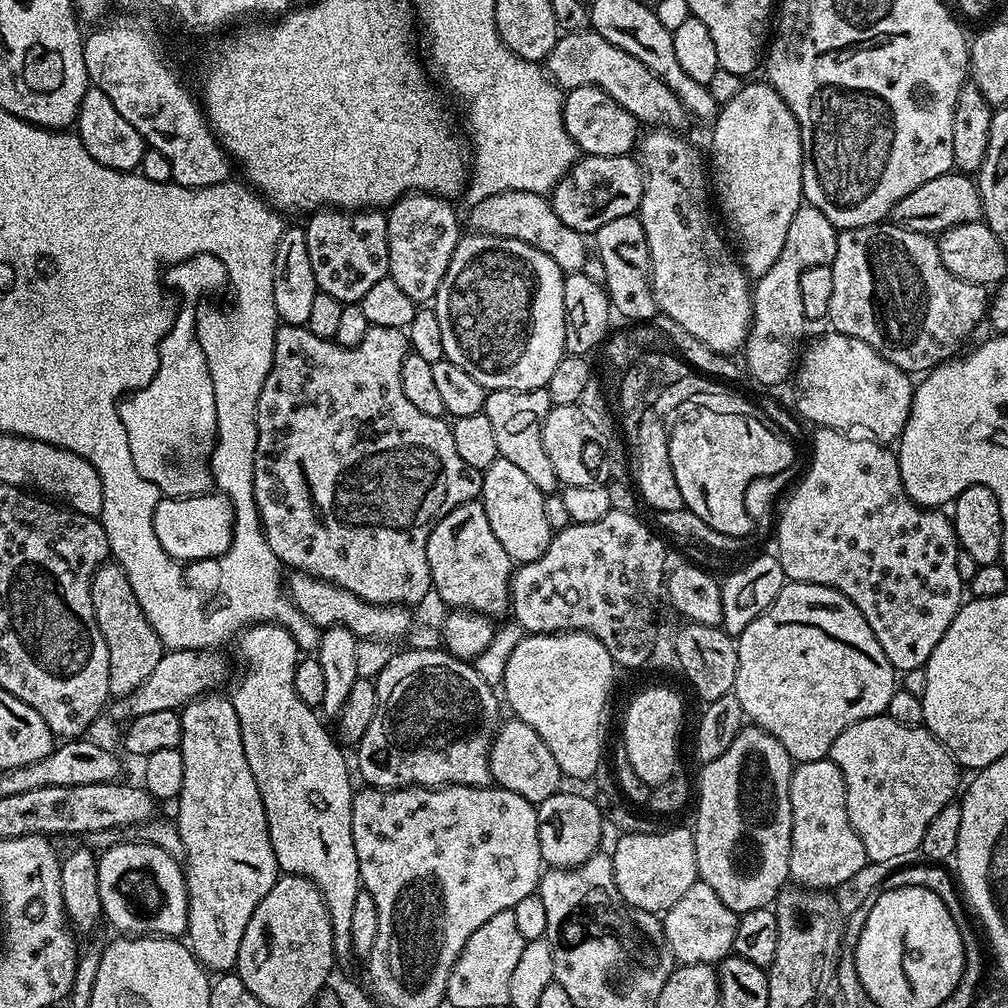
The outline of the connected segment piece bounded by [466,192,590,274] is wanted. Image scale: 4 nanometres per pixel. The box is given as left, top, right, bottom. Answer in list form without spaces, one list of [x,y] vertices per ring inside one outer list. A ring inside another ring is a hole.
[[[503,192],[502,194],[494,194],[490,198],[484,198],[482,202],[471,205],[468,220],[466,216],[466,224],[468,224],[473,233],[483,234],[485,236],[501,236],[502,238],[510,238],[517,244],[528,244],[531,248],[542,254],[546,254],[550,258],[554,258],[557,269],[561,273],[583,272],[584,263],[590,254],[590,248],[584,245],[585,237],[578,230],[570,230],[570,226],[566,226],[566,222],[562,222],[562,218],[558,218],[558,214],[554,214],[552,209],[552,201],[547,195],[538,192]]]

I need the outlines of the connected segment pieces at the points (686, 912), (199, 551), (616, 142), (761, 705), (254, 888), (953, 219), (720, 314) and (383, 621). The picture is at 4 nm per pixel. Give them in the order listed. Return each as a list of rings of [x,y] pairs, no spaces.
[[[697,878],[694,886],[670,906],[668,912],[663,913],[662,923],[664,937],[672,951],[673,961],[680,964],[710,964],[719,965],[720,961],[733,955],[734,934],[736,933],[736,921],[738,914],[714,894],[714,889],[706,886]]]
[[[223,494],[170,496],[160,499],[154,512],[154,534],[171,557],[181,562],[224,556],[233,534],[233,510]]]
[[[594,86],[567,89],[564,98],[564,125],[581,153],[589,156],[626,156],[641,139],[641,121]]]
[[[785,582],[778,598],[742,630],[736,649],[738,674],[734,691],[738,702],[742,702],[745,717],[755,727],[778,738],[793,761],[801,764],[825,759],[832,751],[834,738],[846,726],[887,713],[890,698],[898,690],[898,673],[890,658],[886,658],[886,650],[878,646],[878,638],[874,638],[874,630],[870,630],[858,606],[826,586]]]
[[[209,694],[190,700],[180,712],[184,731],[179,746],[183,777],[182,790],[174,804],[176,832],[180,835],[181,846],[188,851],[188,857],[182,860],[184,881],[188,887],[186,940],[200,965],[212,974],[228,974],[235,969],[242,934],[246,934],[246,926],[250,926],[250,918],[258,902],[270,894],[270,886],[274,886],[278,878],[266,810],[262,806],[262,794],[258,794],[258,782],[254,782],[250,762],[246,762],[238,714],[231,699],[220,695],[224,694]]]
[[[959,170],[942,174],[938,178],[930,178],[930,182],[922,182],[918,190],[910,190],[902,202],[892,207],[891,223],[897,224],[911,232],[927,232],[939,234],[959,224],[974,224],[984,219],[982,198],[976,188],[976,181],[971,175]]]
[[[675,131],[649,132],[652,133],[649,136],[647,133],[638,144],[644,170],[644,193],[638,215],[642,230],[646,230],[656,307],[694,338],[710,346],[710,350],[739,353],[752,324],[753,285],[714,215],[705,157],[703,160],[699,150]]]
[[[292,572],[289,577],[286,580],[288,599],[292,600],[294,606],[321,630],[333,628],[340,624],[343,628],[350,629],[360,640],[382,640],[385,642],[393,642],[392,640],[406,635],[408,631],[408,635],[413,631],[414,623],[412,624],[412,616],[408,613],[411,611],[407,607],[398,604],[371,604],[354,594],[350,594],[350,590],[342,590],[325,580],[316,580],[305,572]]]

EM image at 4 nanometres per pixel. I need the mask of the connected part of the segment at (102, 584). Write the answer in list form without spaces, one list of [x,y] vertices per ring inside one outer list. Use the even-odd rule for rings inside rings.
[[[114,562],[100,566],[91,582],[91,602],[95,608],[95,620],[102,630],[103,640],[107,646],[107,657],[110,661],[109,693],[116,698],[129,696],[150,676],[158,666],[164,653],[164,647],[157,632],[145,618],[130,587],[125,572]]]

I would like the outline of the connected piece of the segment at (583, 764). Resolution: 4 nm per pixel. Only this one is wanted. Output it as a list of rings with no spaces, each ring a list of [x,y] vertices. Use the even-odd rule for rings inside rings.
[[[537,632],[535,634],[526,634],[520,639],[518,646],[514,646],[514,654],[510,654],[510,662],[506,662],[506,670],[502,681],[505,696],[503,696],[503,699],[506,704],[506,699],[508,699],[509,706],[516,711],[513,712],[515,719],[529,724],[538,734],[538,738],[542,738],[542,742],[546,742],[550,754],[554,754],[554,762],[558,762],[561,773],[567,779],[569,776],[572,780],[588,780],[600,768],[600,747],[604,744],[603,738],[600,737],[600,723],[604,720],[604,707],[608,704],[608,691],[612,688],[612,671],[614,671],[614,665],[606,646],[602,646],[602,642],[598,642],[598,638],[594,638],[585,632]]]

